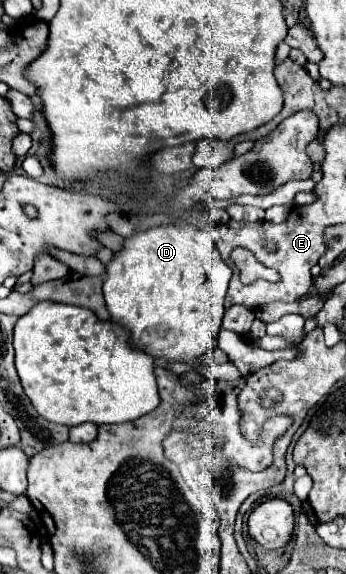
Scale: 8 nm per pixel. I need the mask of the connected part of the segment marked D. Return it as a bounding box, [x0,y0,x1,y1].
[103,224,231,368]

